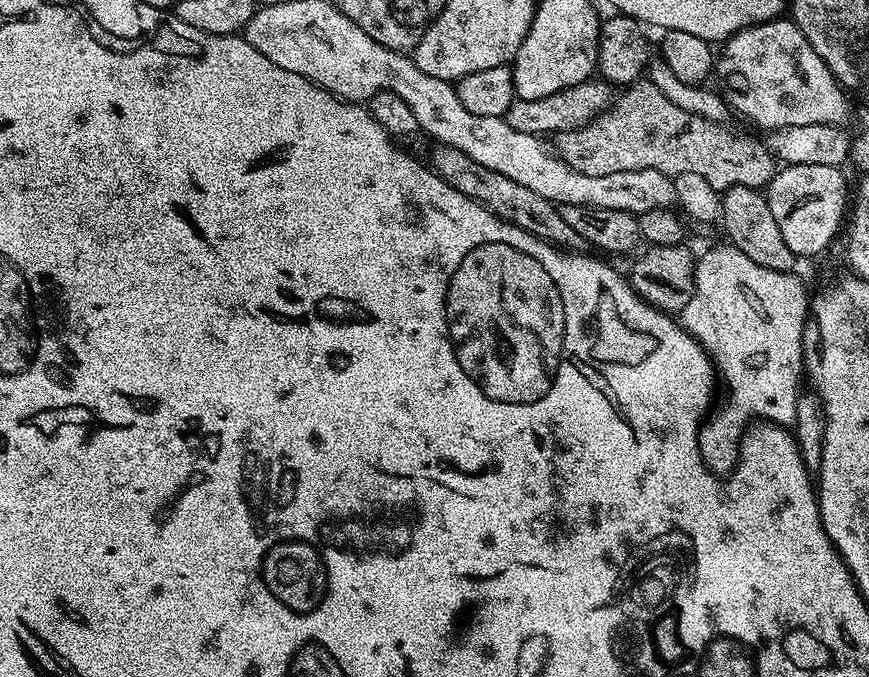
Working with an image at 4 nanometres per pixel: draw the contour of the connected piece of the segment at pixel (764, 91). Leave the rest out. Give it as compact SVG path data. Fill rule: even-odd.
M777 18L768 20L765 24L751 24L748 28L743 28L740 32L736 32L723 41L721 50L714 60L714 76L720 79L718 91L729 106L733 113L741 112L748 120L753 120L758 127L763 130L775 130L777 128L790 128L792 126L814 126L815 124L839 124L847 125L848 115L852 112L852 104L848 101L849 93L834 78L834 74L830 70L830 66L826 66L826 62L822 62L822 58L818 58L818 54L814 54L814 46L810 46L810 42L806 42L806 38L802 34L802 30L798 30L798 26L790 18Z

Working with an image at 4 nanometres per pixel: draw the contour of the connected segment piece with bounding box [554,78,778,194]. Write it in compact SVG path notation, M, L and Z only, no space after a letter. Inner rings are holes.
M641 78L621 92L624 93L621 96L619 93L606 111L598 114L586 126L555 133L554 151L568 168L582 174L622 174L626 170L658 170L673 178L678 174L699 174L721 194L734 186L767 189L772 176L778 171L778 161L763 139L739 136L731 132L728 126L715 124L698 114L690 114L690 110L682 110L682 106L674 106L674 102L670 102L670 98L666 98L666 94L662 94L662 90L658 90L651 80Z

